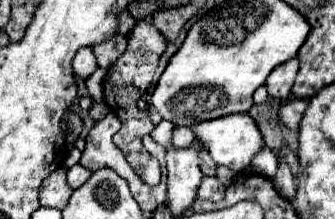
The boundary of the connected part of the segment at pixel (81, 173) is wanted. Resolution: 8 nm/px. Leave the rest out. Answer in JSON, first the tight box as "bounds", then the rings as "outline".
{"bounds":[68,165,92,189],"outline":[[[74,165],[74,167],[68,169],[68,185],[70,185],[72,189],[78,189],[80,185],[84,185],[84,181],[86,181],[90,175],[92,175],[90,169],[86,169],[86,167],[82,167],[82,165]]]}

